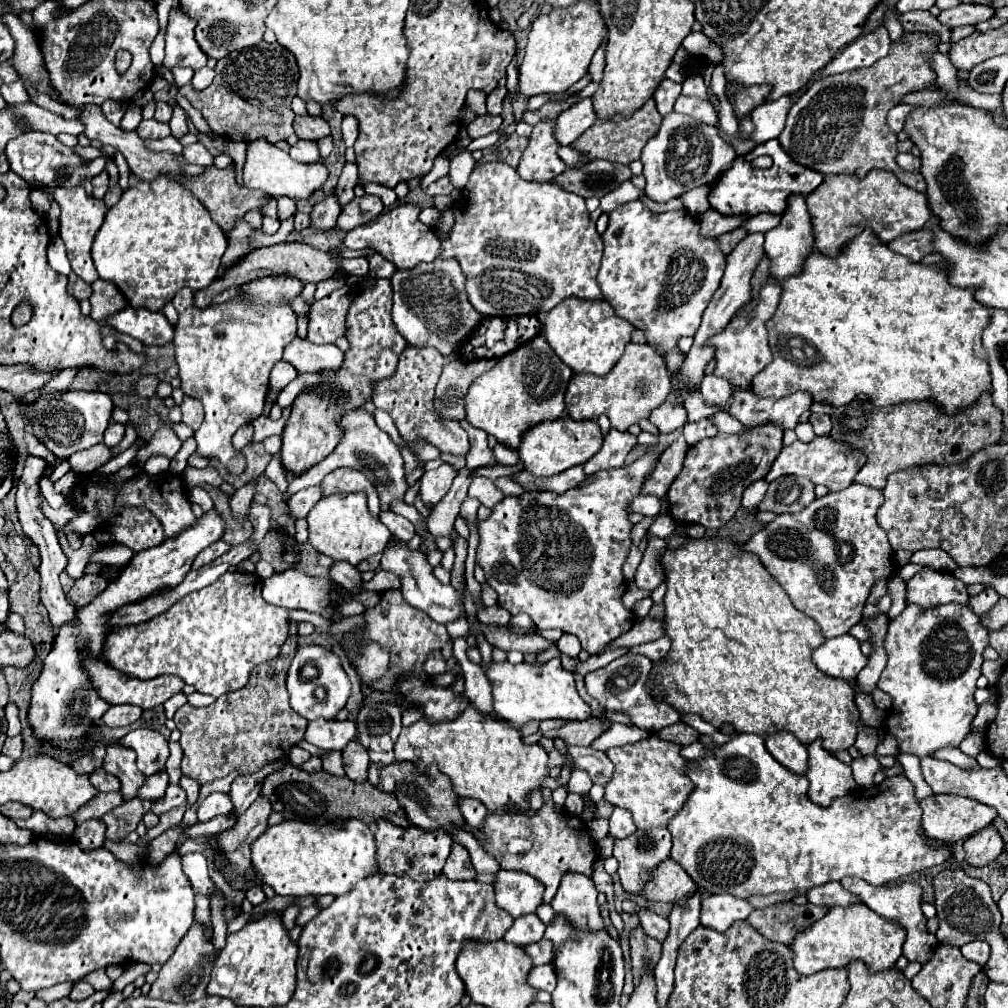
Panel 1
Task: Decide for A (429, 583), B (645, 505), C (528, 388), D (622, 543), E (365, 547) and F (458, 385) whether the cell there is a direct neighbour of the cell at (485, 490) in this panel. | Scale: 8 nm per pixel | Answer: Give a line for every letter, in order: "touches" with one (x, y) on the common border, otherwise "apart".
A: apart
B: apart
C: apart
D: touches (498, 502)
E: apart
F: apart

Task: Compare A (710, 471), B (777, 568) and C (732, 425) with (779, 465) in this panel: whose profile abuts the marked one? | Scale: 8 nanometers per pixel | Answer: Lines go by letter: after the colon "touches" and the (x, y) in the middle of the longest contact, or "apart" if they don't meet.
A: touches (773, 461)
B: touches (842, 488)
C: apart

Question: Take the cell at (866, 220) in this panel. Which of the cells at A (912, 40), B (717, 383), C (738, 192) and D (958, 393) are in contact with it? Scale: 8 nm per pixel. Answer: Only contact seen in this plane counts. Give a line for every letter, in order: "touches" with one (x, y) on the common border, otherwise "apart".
A: touches (878, 169)
B: apart
C: touches (815, 188)
D: touches (849, 240)

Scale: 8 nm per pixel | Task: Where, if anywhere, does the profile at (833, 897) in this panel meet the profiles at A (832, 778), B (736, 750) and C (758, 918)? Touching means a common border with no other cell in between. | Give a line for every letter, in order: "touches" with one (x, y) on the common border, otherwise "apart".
A: apart
B: touches (821, 884)
C: touches (818, 904)

